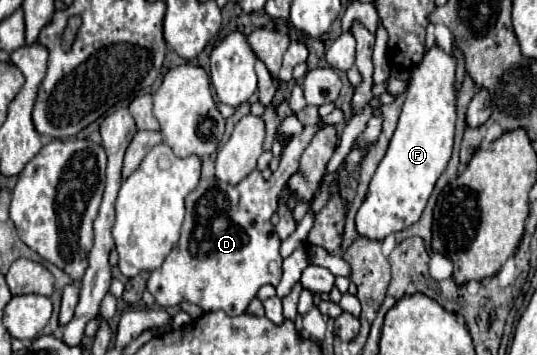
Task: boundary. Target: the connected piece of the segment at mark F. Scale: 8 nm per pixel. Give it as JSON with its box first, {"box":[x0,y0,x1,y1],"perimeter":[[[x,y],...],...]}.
{"box":[356,47,456,241],"perimeter":[[[432,47],[414,69],[390,147],[370,181],[364,203],[356,213],[356,231],[362,237],[382,241],[390,233],[404,231],[420,219],[426,201],[452,155],[456,123],[454,69],[456,59],[440,47]]]}

